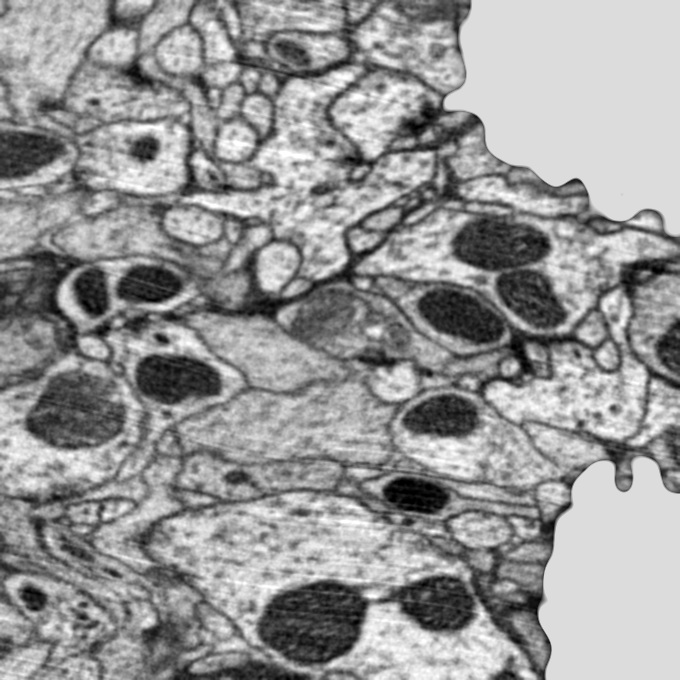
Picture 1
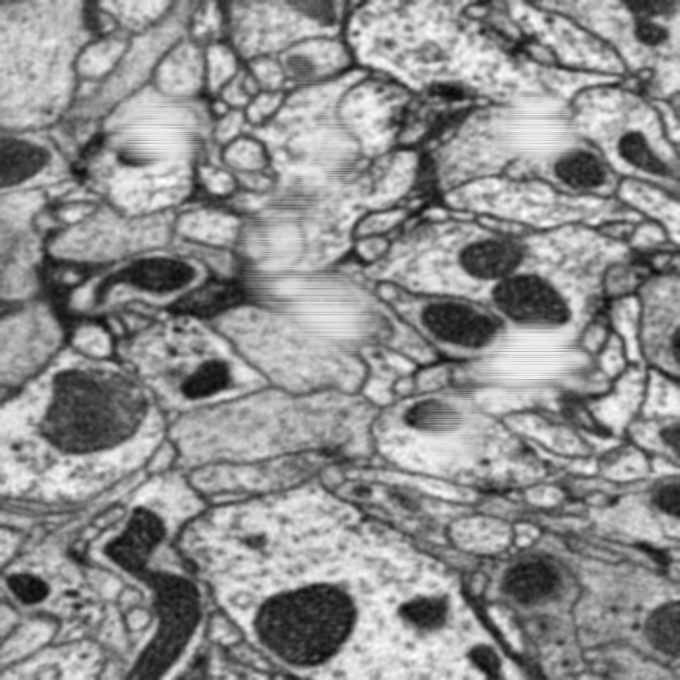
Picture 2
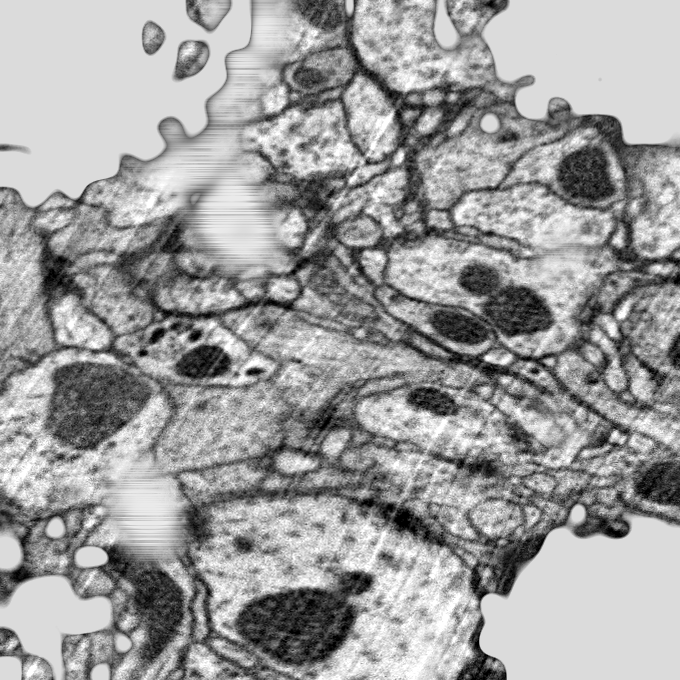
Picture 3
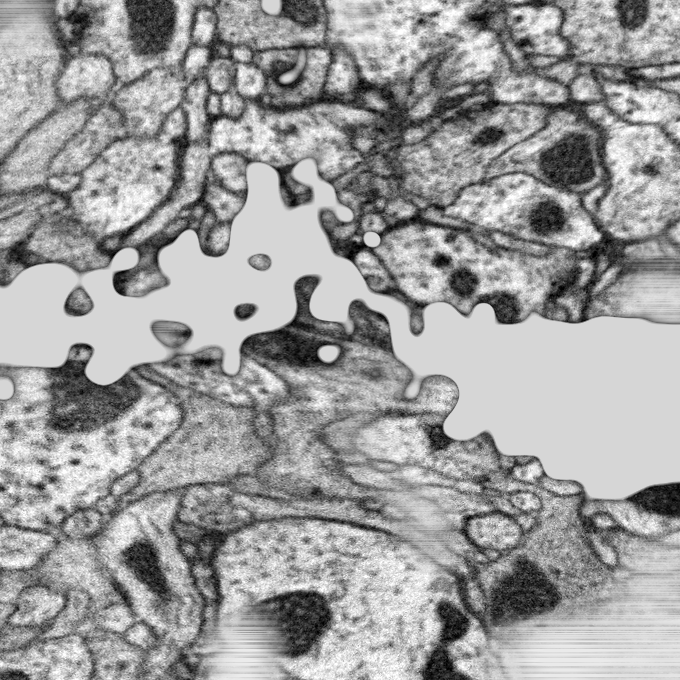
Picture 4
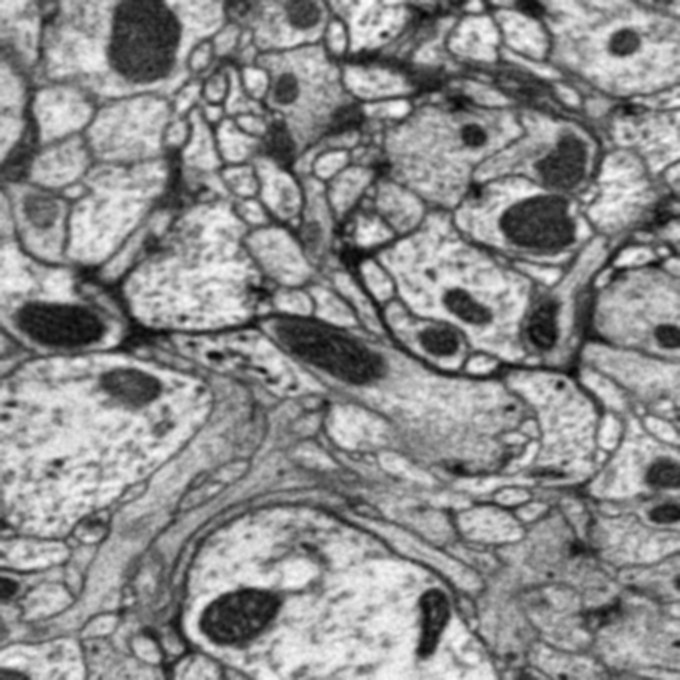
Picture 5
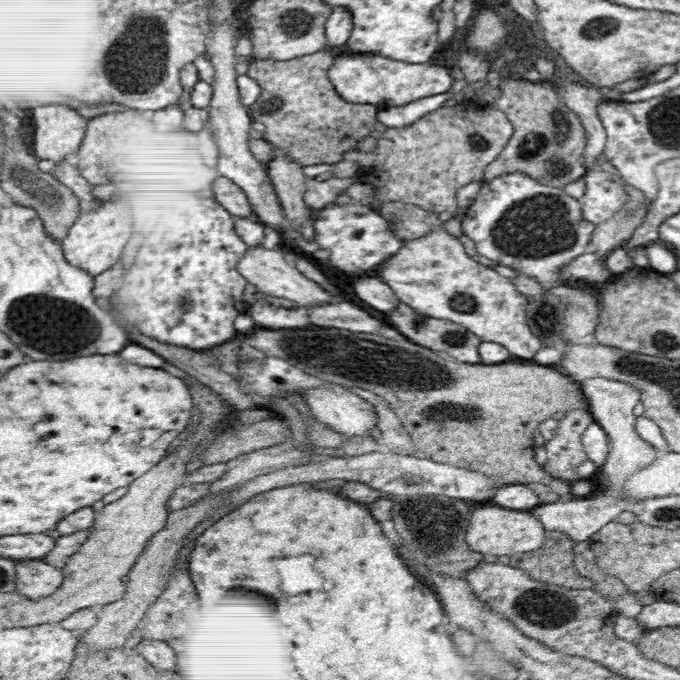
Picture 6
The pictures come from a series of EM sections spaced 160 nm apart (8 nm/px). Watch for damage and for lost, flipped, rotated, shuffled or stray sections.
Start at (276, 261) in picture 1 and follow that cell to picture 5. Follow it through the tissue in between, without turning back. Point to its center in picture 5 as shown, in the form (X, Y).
(282, 192)

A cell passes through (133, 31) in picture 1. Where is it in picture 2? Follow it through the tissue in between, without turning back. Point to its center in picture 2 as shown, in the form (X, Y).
(102, 57)

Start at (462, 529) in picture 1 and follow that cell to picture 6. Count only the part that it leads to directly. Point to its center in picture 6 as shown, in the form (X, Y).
(495, 531)

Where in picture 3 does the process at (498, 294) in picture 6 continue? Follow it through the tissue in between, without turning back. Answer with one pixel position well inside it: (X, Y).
(535, 303)

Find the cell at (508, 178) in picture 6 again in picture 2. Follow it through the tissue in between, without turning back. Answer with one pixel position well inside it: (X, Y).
(538, 205)

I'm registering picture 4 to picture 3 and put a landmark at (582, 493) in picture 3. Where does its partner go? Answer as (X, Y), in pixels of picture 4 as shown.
(574, 510)

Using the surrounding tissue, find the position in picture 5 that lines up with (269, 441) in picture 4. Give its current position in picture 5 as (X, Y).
(283, 429)

